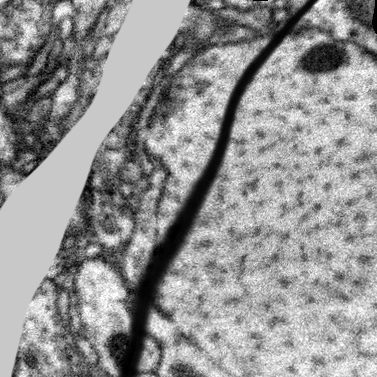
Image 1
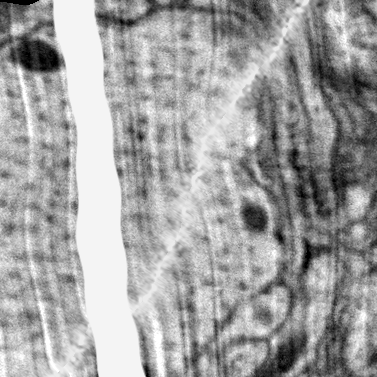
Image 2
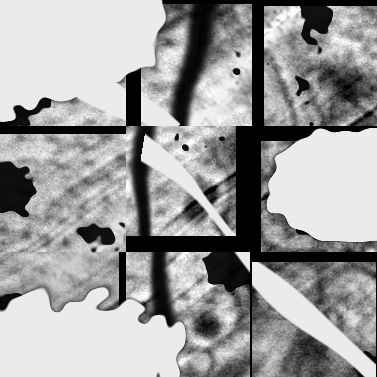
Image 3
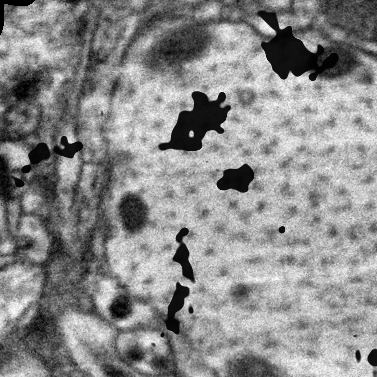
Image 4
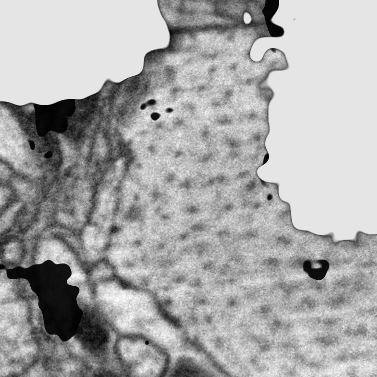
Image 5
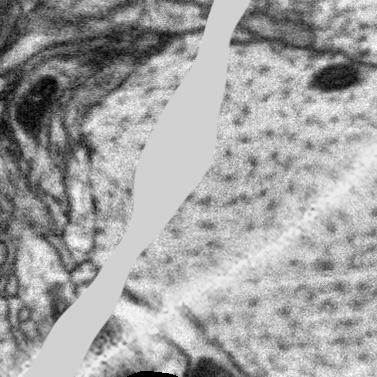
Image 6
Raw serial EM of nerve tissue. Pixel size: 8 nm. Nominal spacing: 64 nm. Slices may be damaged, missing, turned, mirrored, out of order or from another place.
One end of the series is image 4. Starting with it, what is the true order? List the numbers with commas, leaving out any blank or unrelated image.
4, 3, 2, 1, 5, 6

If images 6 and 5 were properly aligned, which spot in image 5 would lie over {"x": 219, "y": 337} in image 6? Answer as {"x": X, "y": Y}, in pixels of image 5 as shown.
{"x": 199, "y": 337}

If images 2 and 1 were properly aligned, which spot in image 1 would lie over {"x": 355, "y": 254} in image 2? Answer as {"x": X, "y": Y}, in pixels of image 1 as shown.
{"x": 71, "y": 266}

